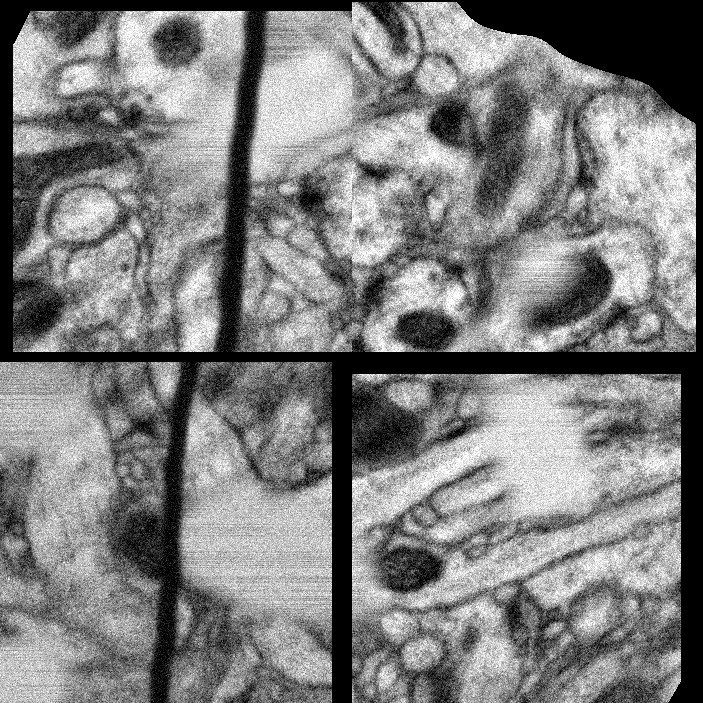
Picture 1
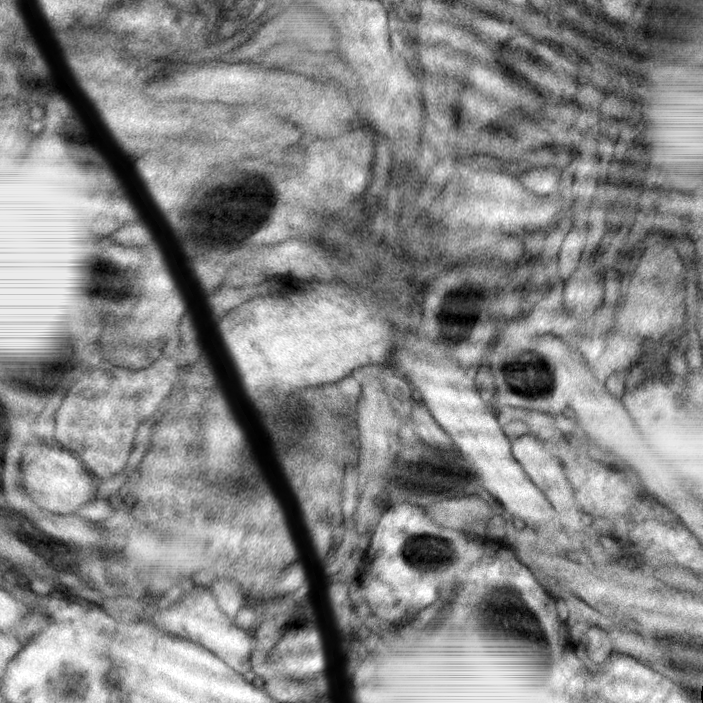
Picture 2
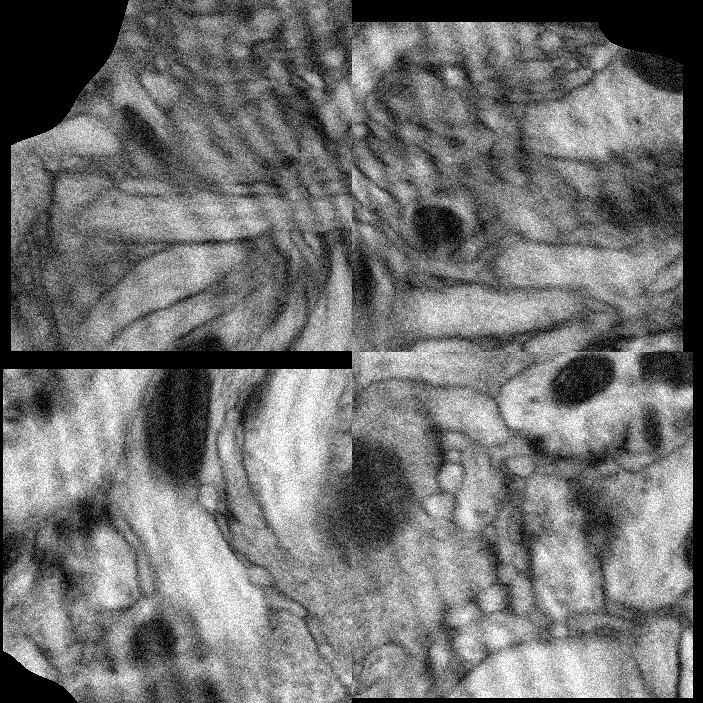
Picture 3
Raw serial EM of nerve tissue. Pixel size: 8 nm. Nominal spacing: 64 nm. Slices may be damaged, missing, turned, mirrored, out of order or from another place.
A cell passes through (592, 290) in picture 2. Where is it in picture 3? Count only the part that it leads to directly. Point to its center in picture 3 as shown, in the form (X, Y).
(418, 169)

